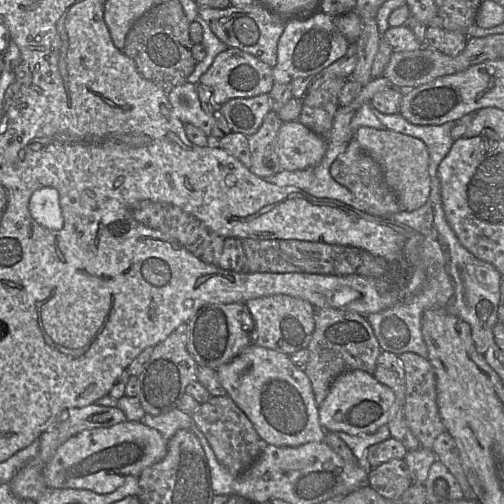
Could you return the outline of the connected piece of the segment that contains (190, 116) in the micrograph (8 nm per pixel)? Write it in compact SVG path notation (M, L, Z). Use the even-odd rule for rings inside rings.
M186 82L175 86L167 93L167 96L176 116L182 123L191 123L208 137L210 136L215 118L213 114L202 109L196 84Z

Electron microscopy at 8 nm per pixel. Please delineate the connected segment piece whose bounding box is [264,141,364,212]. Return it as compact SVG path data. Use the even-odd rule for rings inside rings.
M337 141L328 142L326 153L317 166L296 171L282 169L264 180L278 186L295 186L314 197L337 200L364 212L363 203L347 188L337 183L329 172L333 161L346 150L348 144Z

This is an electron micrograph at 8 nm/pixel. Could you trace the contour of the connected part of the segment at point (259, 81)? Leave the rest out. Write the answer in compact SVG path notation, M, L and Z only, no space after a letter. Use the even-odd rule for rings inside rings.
M228 47L214 58L209 69L200 77L199 83L212 89L212 101L220 107L233 98L268 94L273 87L274 79L272 67L245 51Z

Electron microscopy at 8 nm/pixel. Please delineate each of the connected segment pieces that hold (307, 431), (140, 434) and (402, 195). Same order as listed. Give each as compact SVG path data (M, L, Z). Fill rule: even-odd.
M250 344L231 362L217 368L216 372L227 395L245 413L266 444L297 447L324 440L325 430L319 421L310 380L304 371L292 364L289 355Z
M125 421L109 428L84 430L63 443L48 461L43 478L48 488L52 489L86 489L97 494L108 494L122 486L129 476L139 477L141 472L162 460L167 453L168 440L160 432L140 421Z
M366 126L355 131L354 139L381 167L384 180L396 194L402 210L416 210L426 203L431 183L429 153L421 139L393 130L379 130Z

